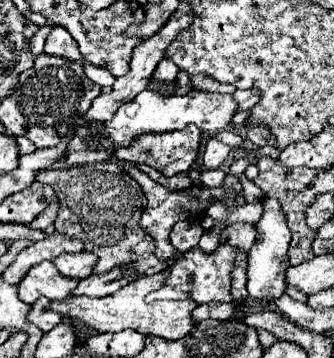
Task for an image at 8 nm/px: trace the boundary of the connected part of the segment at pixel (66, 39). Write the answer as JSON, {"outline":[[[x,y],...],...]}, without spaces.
{"outline":[[[57,25],[53,27],[53,31],[47,37],[43,53],[63,57],[63,59],[69,59],[69,61],[81,59],[81,53],[77,49],[77,43],[73,43],[73,37],[63,27],[57,27]]]}

